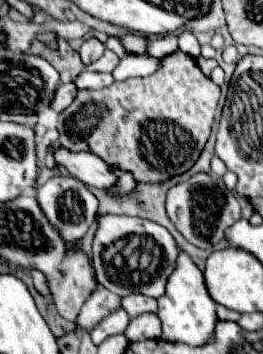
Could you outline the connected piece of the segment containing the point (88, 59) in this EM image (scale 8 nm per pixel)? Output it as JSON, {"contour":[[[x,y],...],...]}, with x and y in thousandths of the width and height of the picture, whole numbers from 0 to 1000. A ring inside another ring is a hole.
{"contour":[[[361,107],[323,113],[316,130],[308,130],[308,141],[300,141],[316,181],[338,186],[338,181],[354,181],[361,169],[376,169],[384,153],[392,153],[392,141],[399,141],[399,130],[392,130],[376,113],[361,113]]]}

